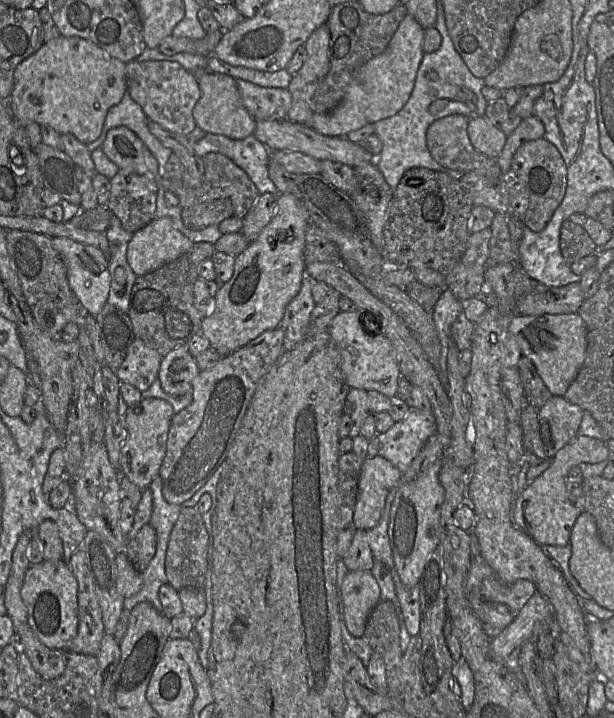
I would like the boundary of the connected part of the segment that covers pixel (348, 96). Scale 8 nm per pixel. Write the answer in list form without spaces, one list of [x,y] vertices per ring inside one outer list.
[[[407,14],[400,22],[387,48],[358,71],[343,99],[330,112],[313,114],[312,129],[330,137],[346,137],[351,131],[397,114],[408,101],[423,58],[425,29]]]

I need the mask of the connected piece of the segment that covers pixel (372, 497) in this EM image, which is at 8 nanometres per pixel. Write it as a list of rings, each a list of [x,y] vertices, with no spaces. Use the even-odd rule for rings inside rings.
[[[382,456],[367,457],[360,471],[357,502],[354,509],[354,524],[357,529],[369,530],[375,527],[382,516],[385,501],[392,488],[400,485],[401,472]]]

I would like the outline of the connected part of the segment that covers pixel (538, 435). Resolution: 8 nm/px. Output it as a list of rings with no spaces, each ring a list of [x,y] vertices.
[[[553,395],[546,404],[538,410],[537,428],[532,440],[533,453],[543,459],[554,458],[557,452],[578,436],[584,410],[570,403],[564,396]]]

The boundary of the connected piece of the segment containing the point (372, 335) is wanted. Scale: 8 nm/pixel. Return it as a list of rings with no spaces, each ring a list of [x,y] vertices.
[[[340,311],[331,321],[329,334],[338,353],[338,363],[344,379],[348,386],[352,388],[364,389],[366,391],[376,390],[391,399],[397,393],[401,379],[401,372],[395,358],[395,351],[390,340],[380,331],[375,333],[371,324],[367,320],[362,320],[359,311]]]

